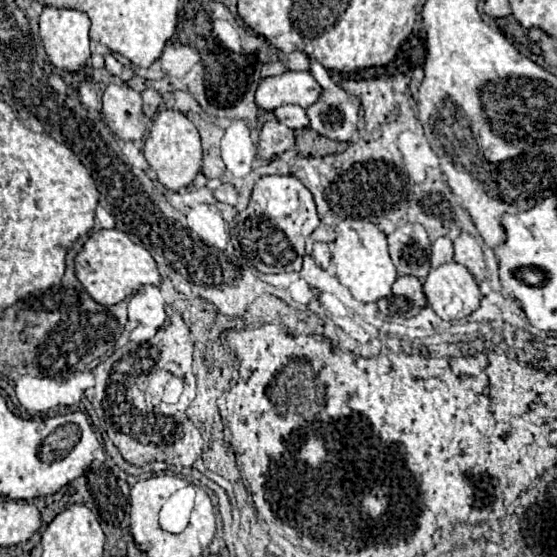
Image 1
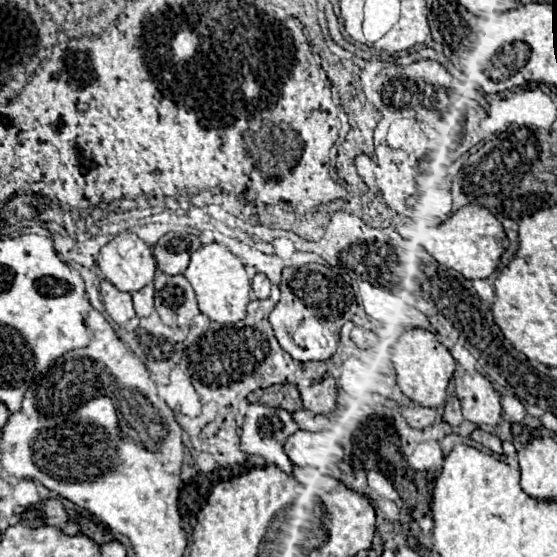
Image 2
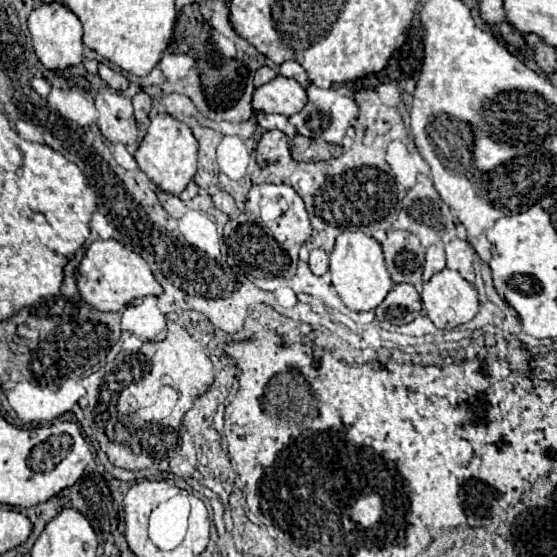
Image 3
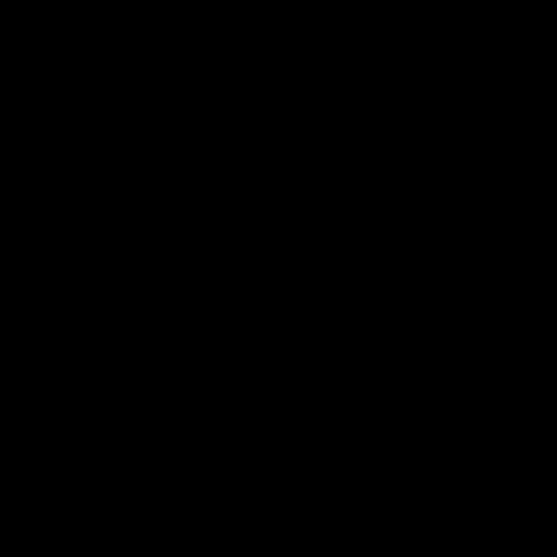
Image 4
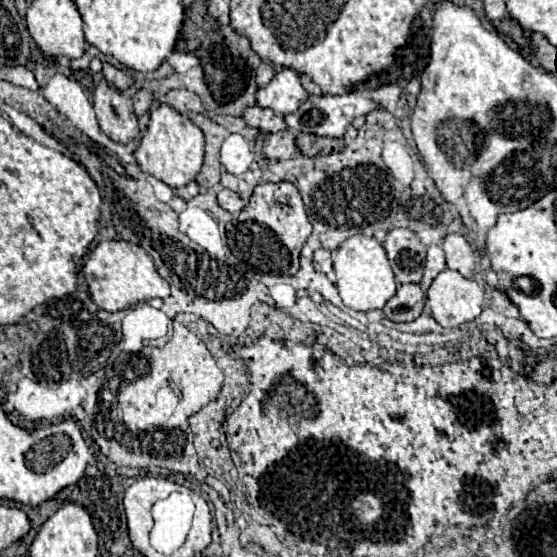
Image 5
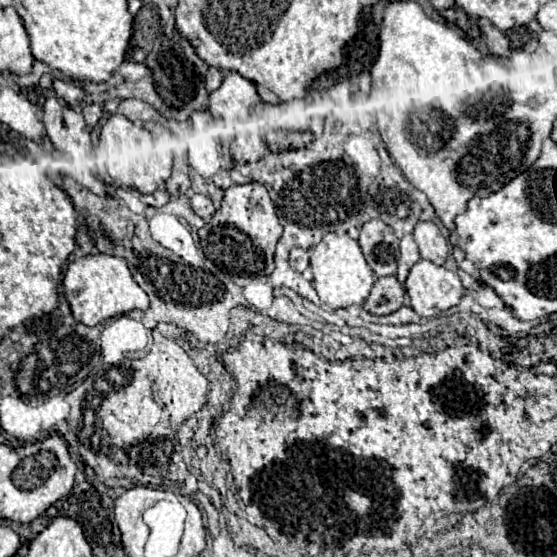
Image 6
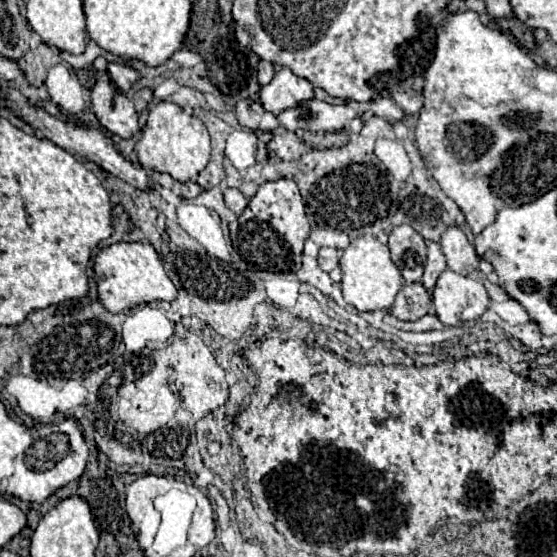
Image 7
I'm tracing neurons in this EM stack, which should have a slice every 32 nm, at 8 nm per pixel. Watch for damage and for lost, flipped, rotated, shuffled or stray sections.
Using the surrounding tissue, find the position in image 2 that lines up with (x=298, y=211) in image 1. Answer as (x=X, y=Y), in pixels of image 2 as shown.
(x=291, y=326)

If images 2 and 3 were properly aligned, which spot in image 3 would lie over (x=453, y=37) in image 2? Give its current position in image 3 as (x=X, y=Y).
(x=99, y=491)

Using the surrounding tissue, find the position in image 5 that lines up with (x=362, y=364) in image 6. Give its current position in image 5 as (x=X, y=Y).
(x=381, y=369)

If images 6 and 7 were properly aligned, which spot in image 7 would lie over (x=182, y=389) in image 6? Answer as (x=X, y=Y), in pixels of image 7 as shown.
(x=200, y=382)

